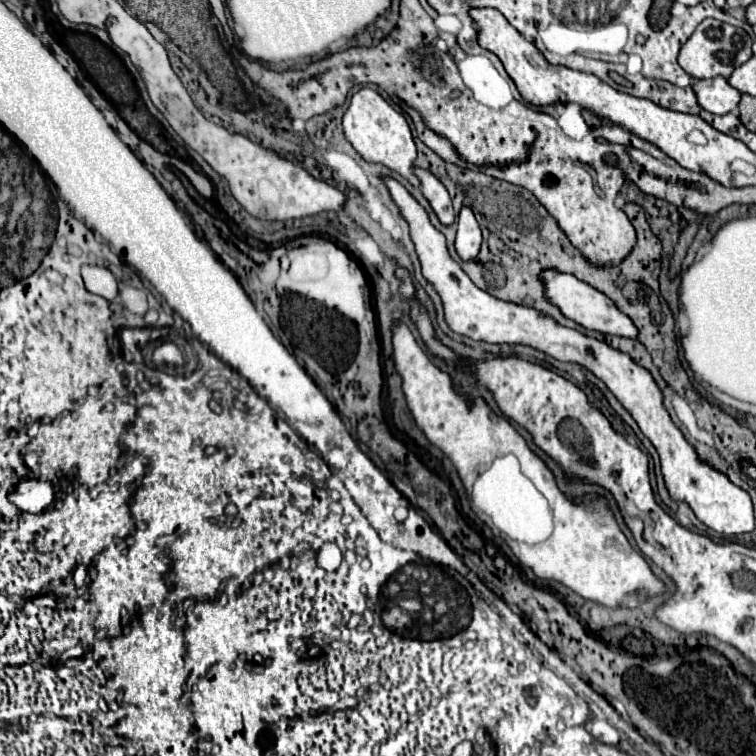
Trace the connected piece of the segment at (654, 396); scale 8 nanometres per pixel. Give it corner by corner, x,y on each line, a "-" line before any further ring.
382,175
380,177
384,185
388,187
388,193
396,207
400,209
400,215
406,219
410,227
410,239
416,247
422,275
424,279
436,289
436,293
442,299
444,305
444,319
448,327
464,337
470,337
474,341
486,341
486,343
520,343
534,347
558,361
570,361
586,367
592,371
600,381
606,383
606,387
616,395
616,399
624,405
624,409
634,417
640,431
650,439
650,443
656,447
660,455
660,469
664,477
664,485
668,489
668,495
672,501
682,501
690,505
694,515
710,529
724,533
724,535
738,535
748,533
754,529
754,513
752,513
752,501
750,495
738,487
734,487
726,475
714,471
710,465
700,463
696,459
694,449
686,443
680,429
672,423
668,411
662,405
662,393
658,385
654,383
652,375
636,365
626,353
612,349
610,345
586,337
578,333
576,329
568,329
558,325
552,317
540,315
538,311
500,301
484,291
480,291
470,277
462,271
458,263
452,261
446,249
444,235
432,227
428,213
418,205
418,201
392,177

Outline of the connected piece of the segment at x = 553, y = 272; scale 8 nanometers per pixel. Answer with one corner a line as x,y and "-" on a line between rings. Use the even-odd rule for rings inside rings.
550,267
550,269
540,271
540,281
544,287
544,299
550,305
556,305
564,317
576,321
578,325
600,331
600,333
610,333
610,335
620,335
620,337
630,337
630,339
634,339
638,335
638,329
634,327
634,323
624,313
620,313
616,309
616,305
604,293
594,289
586,281
580,281
576,275
562,273
562,271

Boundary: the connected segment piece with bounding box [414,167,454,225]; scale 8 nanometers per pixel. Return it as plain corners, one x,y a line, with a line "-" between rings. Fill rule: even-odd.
414,167
414,175
420,179
420,191
428,199
432,211
440,219
442,225
452,225
454,223
454,211
452,211
452,201
448,197
446,187
426,169

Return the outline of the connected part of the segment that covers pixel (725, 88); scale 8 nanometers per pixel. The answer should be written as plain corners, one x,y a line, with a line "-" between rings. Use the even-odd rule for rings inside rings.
724,77
714,79
700,79
692,85
692,91
698,99
698,105
710,113
724,115
738,107
740,93
728,85

